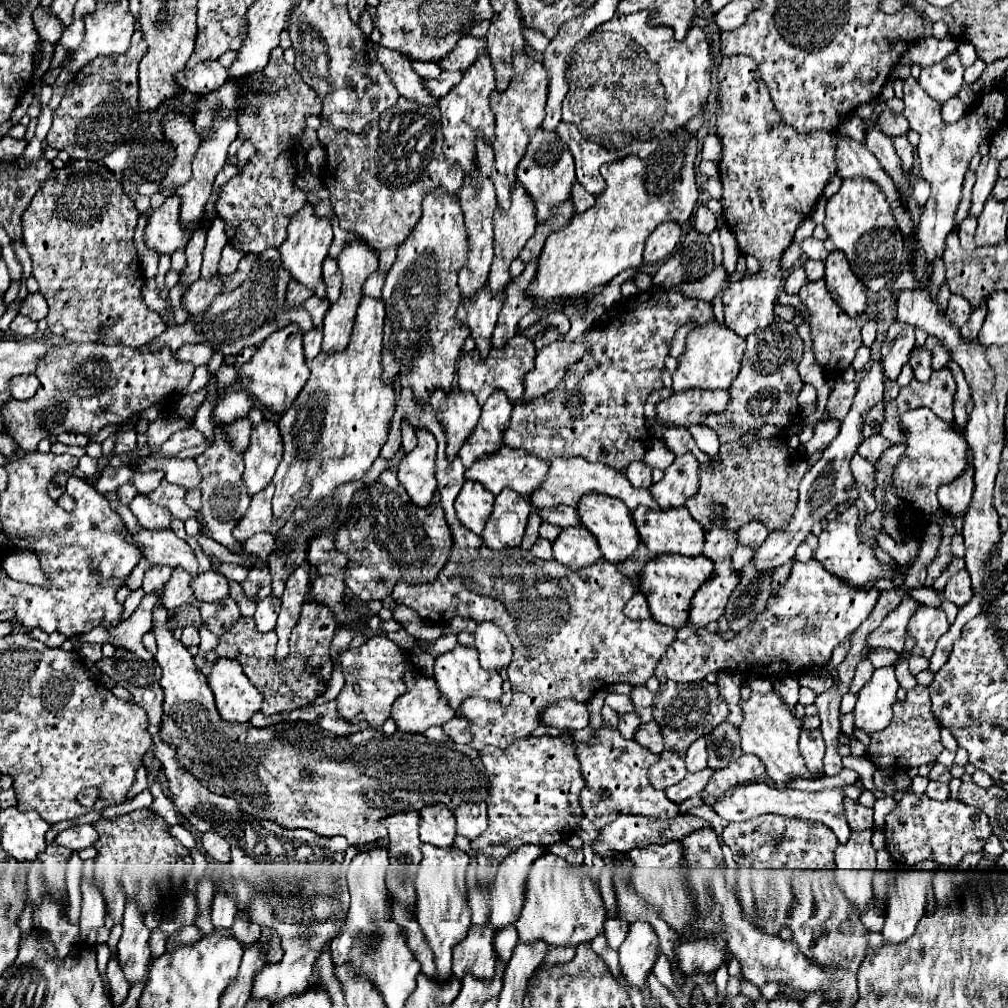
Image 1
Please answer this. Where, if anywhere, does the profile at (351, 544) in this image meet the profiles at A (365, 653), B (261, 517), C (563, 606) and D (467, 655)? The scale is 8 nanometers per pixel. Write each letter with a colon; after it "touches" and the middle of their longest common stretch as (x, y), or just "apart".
A: apart
B: apart
C: touches (447, 555)
D: apart

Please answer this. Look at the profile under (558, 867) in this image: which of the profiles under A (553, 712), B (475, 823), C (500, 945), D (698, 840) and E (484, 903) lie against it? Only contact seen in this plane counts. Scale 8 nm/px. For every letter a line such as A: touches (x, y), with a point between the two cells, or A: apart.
A: apart
B: apart
C: touches (516, 931)
D: apart
E: touches (525, 885)

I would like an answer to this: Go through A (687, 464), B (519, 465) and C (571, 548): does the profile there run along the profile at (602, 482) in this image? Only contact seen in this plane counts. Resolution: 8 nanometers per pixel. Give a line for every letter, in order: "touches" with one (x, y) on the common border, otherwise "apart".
A: touches (653, 498)
B: touches (542, 482)
C: apart

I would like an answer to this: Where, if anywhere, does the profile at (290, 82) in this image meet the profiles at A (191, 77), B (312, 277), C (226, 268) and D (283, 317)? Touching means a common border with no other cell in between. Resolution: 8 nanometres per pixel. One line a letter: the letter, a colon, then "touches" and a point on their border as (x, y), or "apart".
A: touches (215, 90)
B: touches (289, 223)
C: touches (236, 248)
D: touches (267, 248)

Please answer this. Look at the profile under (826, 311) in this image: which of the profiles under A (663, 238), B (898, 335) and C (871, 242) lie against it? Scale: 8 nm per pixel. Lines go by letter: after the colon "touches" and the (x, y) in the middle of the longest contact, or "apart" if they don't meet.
A: apart
B: apart
C: apart

